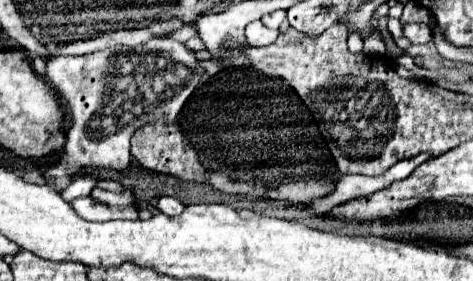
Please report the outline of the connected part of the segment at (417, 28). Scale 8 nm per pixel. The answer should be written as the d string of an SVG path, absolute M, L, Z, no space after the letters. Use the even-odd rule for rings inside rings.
M405 23L403 25L403 37L409 39L413 45L429 43L431 41L431 27L423 23Z

